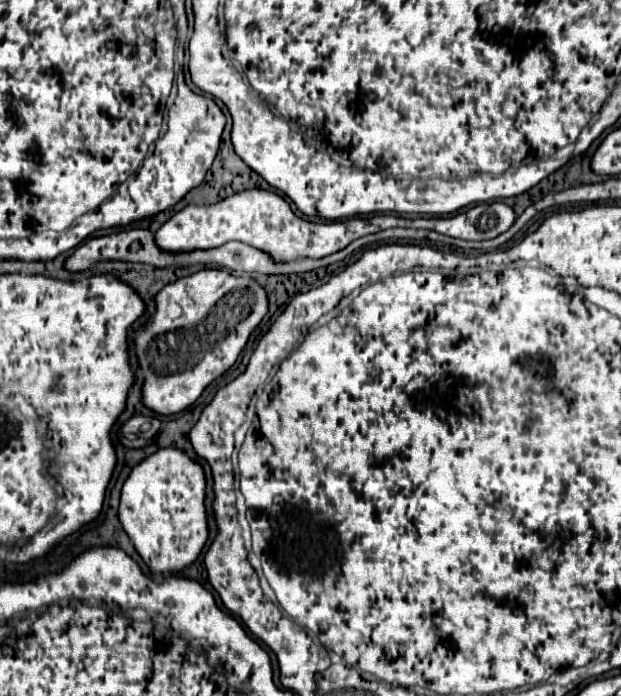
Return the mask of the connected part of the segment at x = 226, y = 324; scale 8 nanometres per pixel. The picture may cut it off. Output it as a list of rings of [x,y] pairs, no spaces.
[[[205,268],[191,276],[185,276],[173,284],[167,284],[157,296],[157,310],[151,324],[145,324],[135,334],[137,344],[137,380],[143,380],[143,404],[159,414],[175,414],[191,406],[201,392],[225,370],[229,370],[241,350],[245,348],[251,332],[263,320],[269,310],[267,290],[249,276],[237,276],[225,268]]]

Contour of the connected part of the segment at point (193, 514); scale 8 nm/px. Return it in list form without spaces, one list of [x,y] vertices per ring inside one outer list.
[[[161,448],[131,470],[121,492],[119,520],[151,574],[167,578],[197,560],[209,538],[205,498],[203,466],[183,450]]]

